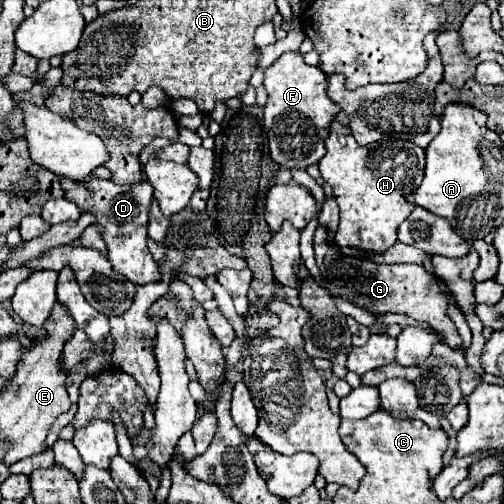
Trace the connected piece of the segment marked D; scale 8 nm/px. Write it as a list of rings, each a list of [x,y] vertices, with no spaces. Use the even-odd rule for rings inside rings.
[[[61,179],[65,197],[81,211],[91,211],[97,215],[97,221],[105,229],[105,245],[107,245],[107,259],[111,261],[113,269],[129,279],[135,285],[145,285],[145,283],[155,283],[161,281],[161,273],[157,263],[153,261],[149,247],[147,247],[147,219],[149,219],[149,205],[153,199],[153,187],[149,181],[133,183],[133,185],[117,185],[113,181],[105,179],[89,179],[89,189],[81,183],[73,183],[69,179]]]

